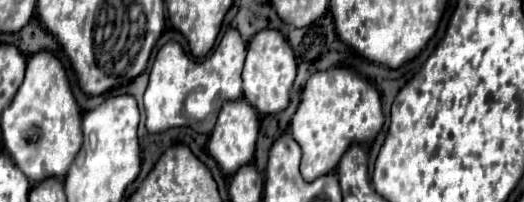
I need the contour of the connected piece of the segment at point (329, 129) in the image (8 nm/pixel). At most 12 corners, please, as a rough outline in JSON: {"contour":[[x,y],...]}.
{"contour":[[349,68],[315,72],[291,120],[303,180],[375,140],[379,92]]}

